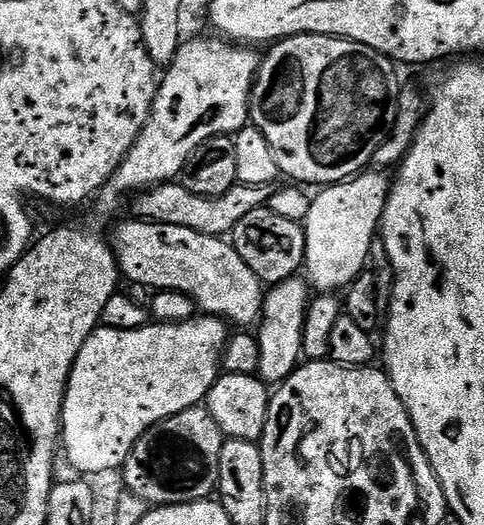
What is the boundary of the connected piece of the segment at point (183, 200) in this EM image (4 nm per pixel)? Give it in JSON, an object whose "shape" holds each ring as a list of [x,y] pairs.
{"shape":[[[181,182],[158,184],[155,188],[148,188],[134,197],[134,215],[141,220],[148,220],[154,224],[165,226],[185,226],[185,230],[197,230],[197,234],[206,236],[226,237],[253,210],[264,207],[270,201],[272,189],[270,187],[249,186],[238,183],[225,194],[217,198],[205,198],[201,194],[193,194],[185,190]]]}

